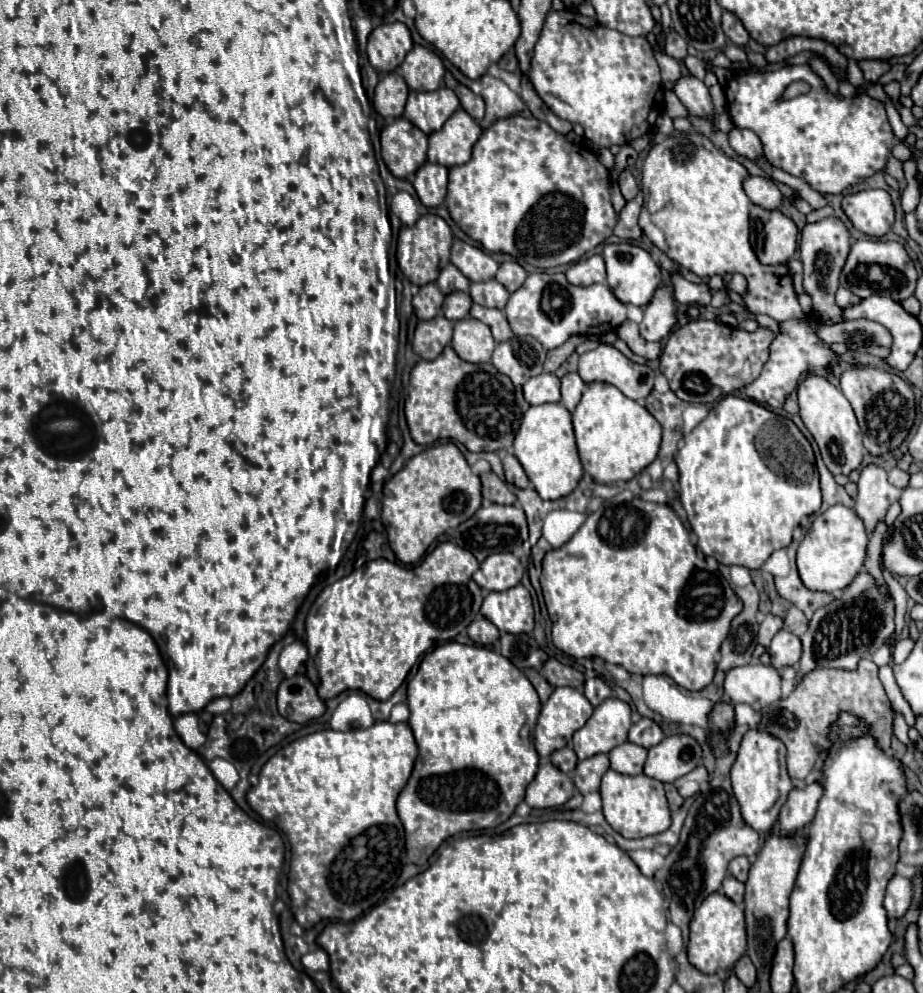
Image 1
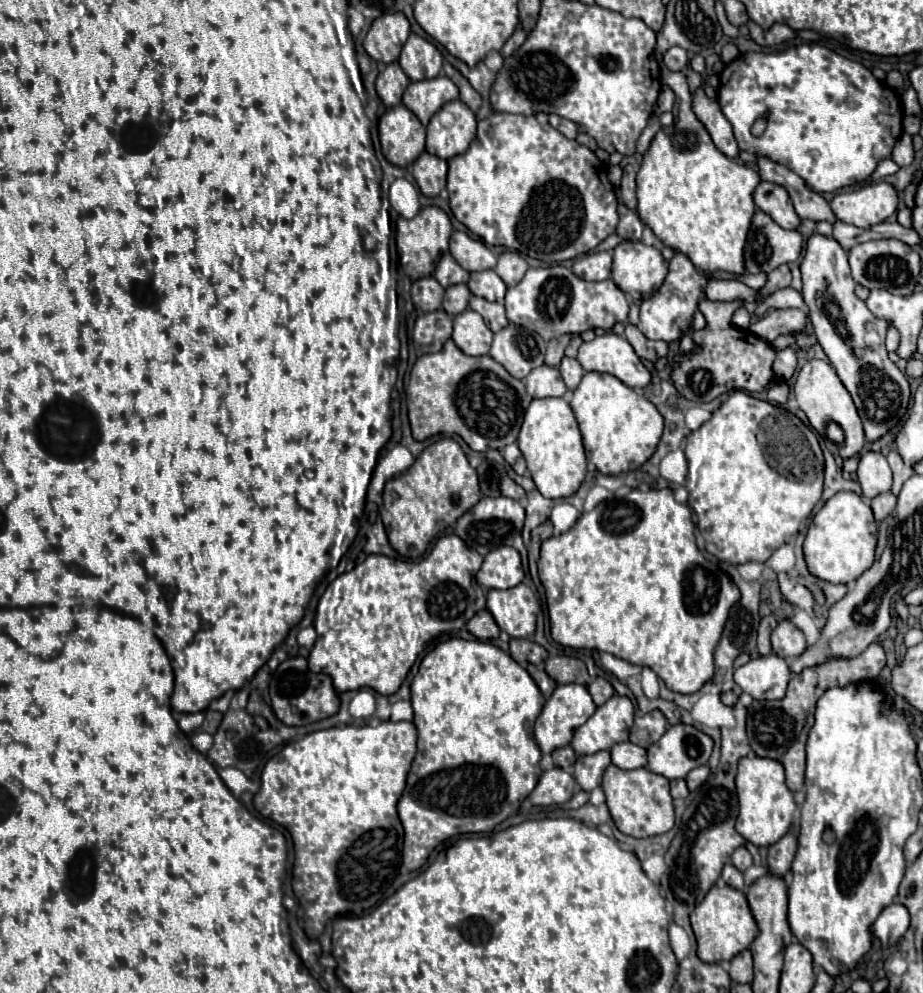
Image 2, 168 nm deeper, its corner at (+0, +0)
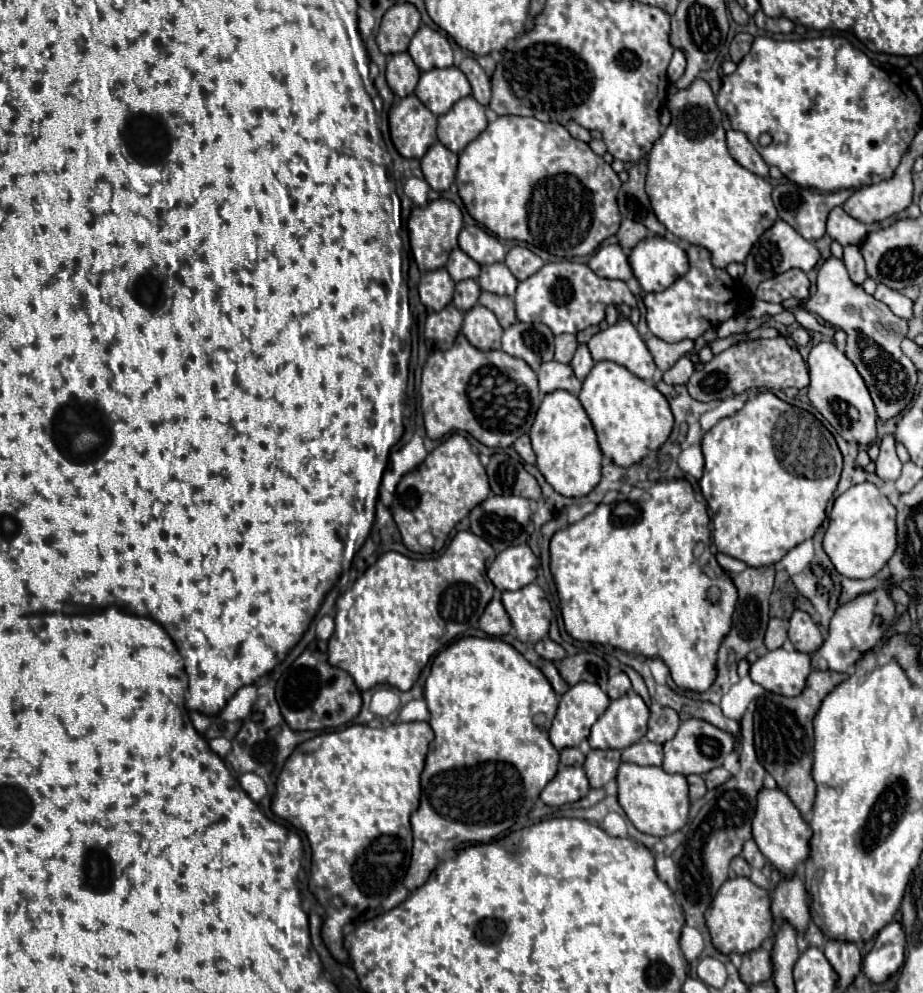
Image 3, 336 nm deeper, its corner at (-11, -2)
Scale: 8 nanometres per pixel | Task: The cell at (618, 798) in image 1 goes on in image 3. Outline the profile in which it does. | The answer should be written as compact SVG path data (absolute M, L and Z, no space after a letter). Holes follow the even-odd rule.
M623 762L617 772L617 786L619 786L619 804L639 832L651 836L669 836L687 824L689 794L685 776L669 774L657 766L637 766Z

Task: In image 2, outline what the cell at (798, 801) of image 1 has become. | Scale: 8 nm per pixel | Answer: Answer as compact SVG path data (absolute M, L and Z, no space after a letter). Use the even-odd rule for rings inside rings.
M790 830L782 840L778 840L774 846L768 850L768 874L784 878L790 870L792 858L798 848L798 830Z

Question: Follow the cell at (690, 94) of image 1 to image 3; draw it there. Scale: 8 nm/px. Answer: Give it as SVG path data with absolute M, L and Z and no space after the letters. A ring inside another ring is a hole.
M727 130L727 148L731 152L731 156L747 170L751 170L757 176L767 178L769 176L769 168L763 162L763 158L759 156L759 152L753 148L753 144L749 142L749 138L743 132L737 130Z

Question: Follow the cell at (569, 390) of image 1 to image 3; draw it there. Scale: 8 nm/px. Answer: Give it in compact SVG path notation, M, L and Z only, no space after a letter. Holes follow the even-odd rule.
M581 344L581 346L577 348L577 352L575 352L573 360L571 360L571 368L573 368L575 376L577 376L579 380L585 380L593 366L595 366L595 362L593 362L593 358L591 358L591 354L589 354L587 346L583 346L583 344Z

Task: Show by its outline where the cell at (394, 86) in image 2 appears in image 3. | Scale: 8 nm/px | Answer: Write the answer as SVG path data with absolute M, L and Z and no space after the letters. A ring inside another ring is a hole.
M407 52L403 54L395 54L389 58L387 62L387 84L389 88L399 96L399 98L405 98L409 94L415 92L417 88L417 82L419 82L419 68L413 64L411 56Z

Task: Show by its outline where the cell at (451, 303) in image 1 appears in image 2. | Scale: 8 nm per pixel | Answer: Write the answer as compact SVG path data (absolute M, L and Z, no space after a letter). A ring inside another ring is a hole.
M458 284L458 286L448 286L446 294L444 294L444 310L452 316L464 312L468 308L468 300L470 300L470 290L466 284Z

